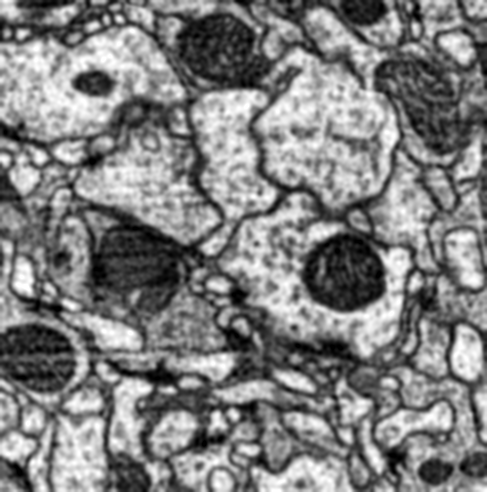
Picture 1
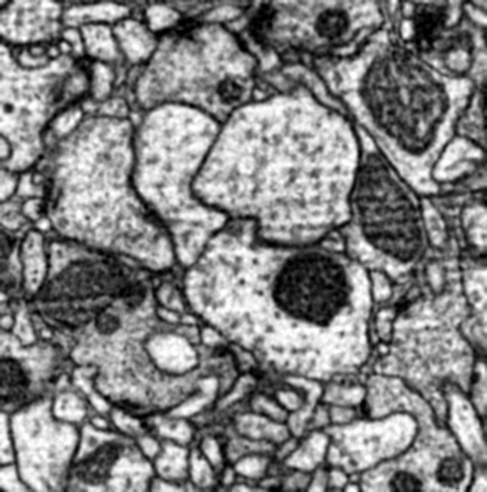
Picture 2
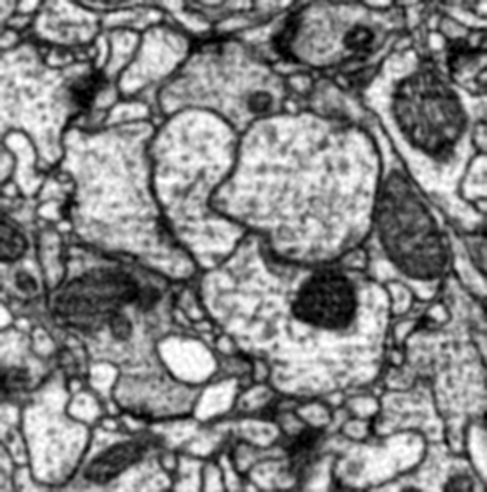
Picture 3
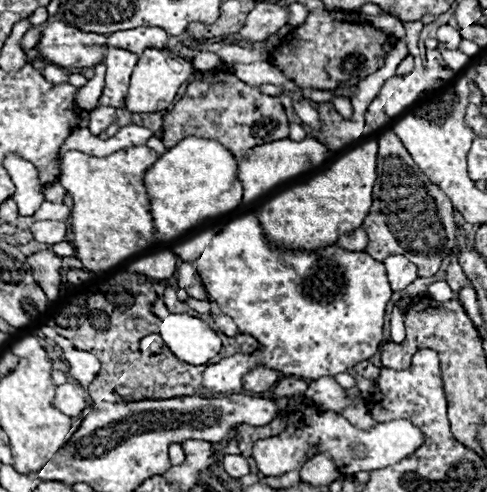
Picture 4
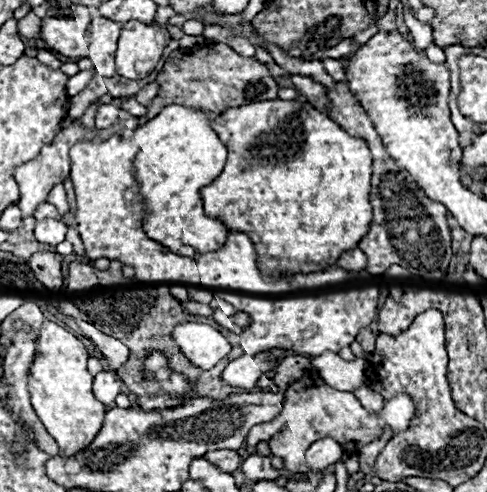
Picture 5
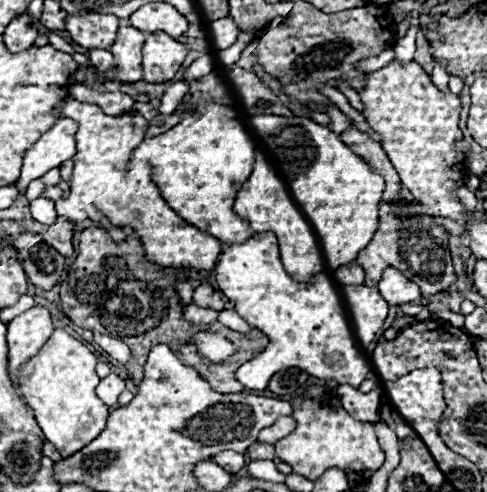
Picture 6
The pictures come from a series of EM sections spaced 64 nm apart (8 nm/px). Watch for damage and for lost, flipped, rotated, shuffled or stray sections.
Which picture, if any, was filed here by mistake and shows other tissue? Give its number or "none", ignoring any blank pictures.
none

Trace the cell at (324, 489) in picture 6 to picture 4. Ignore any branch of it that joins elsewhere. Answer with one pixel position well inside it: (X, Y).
(321, 471)

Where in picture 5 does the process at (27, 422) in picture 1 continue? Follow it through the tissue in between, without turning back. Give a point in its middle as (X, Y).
(19, 356)

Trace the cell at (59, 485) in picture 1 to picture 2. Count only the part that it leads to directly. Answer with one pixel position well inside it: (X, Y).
(45, 449)

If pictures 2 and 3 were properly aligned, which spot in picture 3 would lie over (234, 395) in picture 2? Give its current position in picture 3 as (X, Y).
(248, 404)

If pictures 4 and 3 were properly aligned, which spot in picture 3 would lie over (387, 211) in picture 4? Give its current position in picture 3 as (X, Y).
(388, 235)

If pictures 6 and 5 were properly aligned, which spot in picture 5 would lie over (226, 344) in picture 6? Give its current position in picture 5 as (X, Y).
(216, 342)

